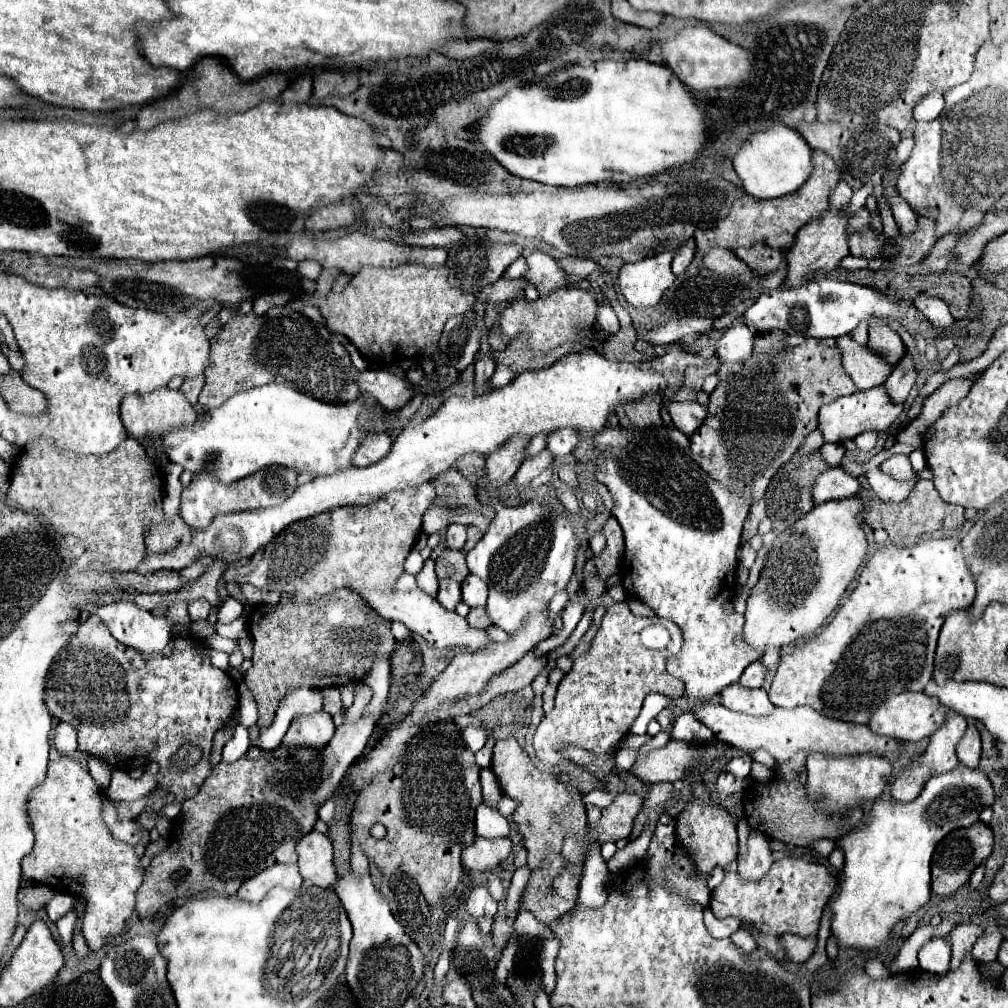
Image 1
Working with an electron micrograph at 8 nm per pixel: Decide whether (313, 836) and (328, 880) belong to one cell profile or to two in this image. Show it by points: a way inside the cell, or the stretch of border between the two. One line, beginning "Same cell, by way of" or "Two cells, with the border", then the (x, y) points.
Same cell, by way of (319, 858)

